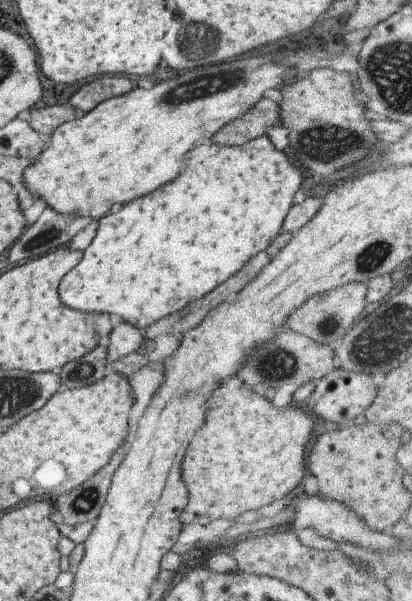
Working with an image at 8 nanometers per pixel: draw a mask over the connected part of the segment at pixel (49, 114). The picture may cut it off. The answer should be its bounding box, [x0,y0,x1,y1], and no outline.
[29,104,75,138]

